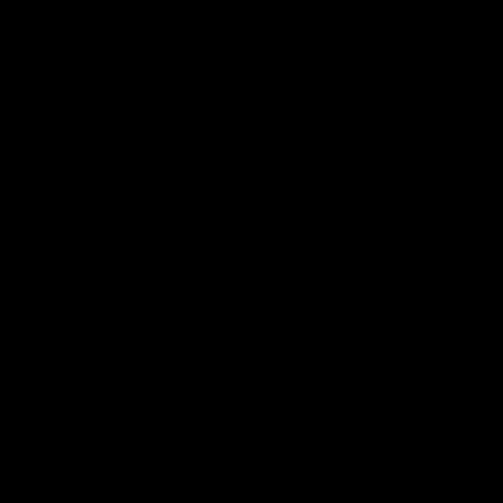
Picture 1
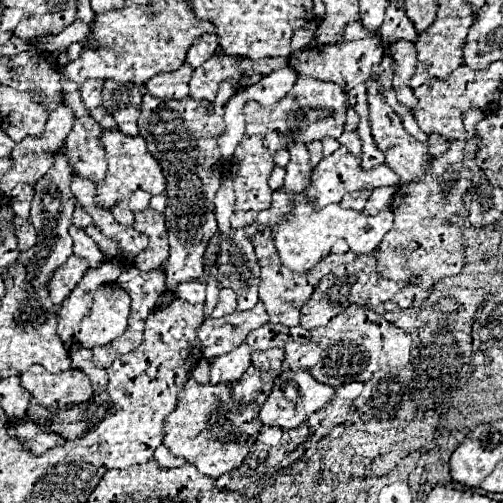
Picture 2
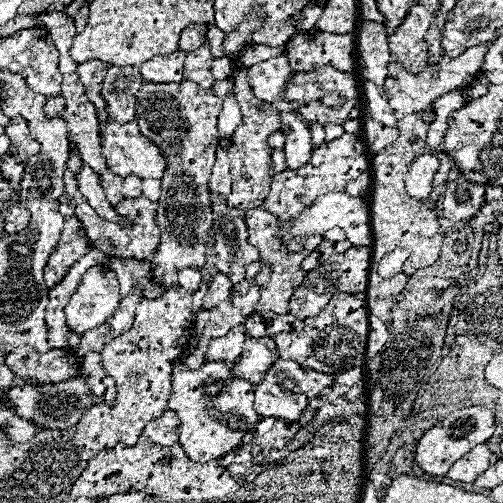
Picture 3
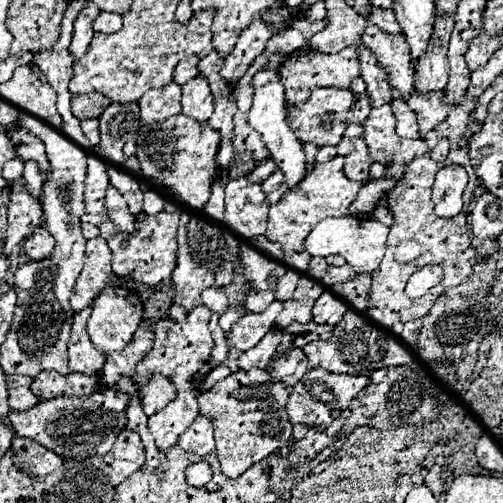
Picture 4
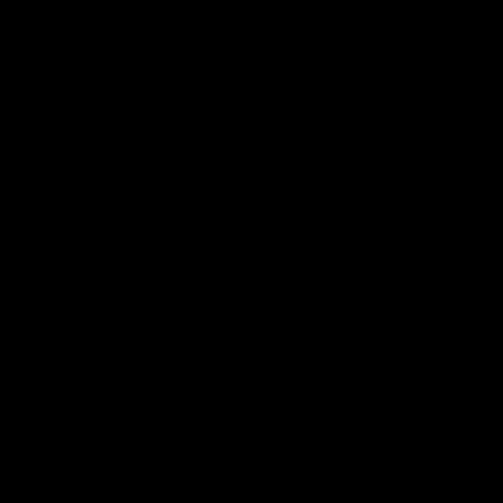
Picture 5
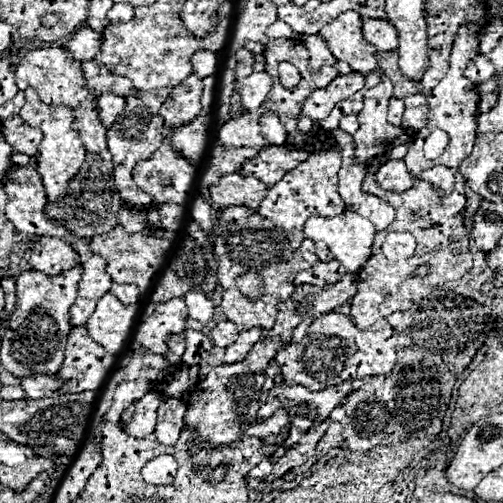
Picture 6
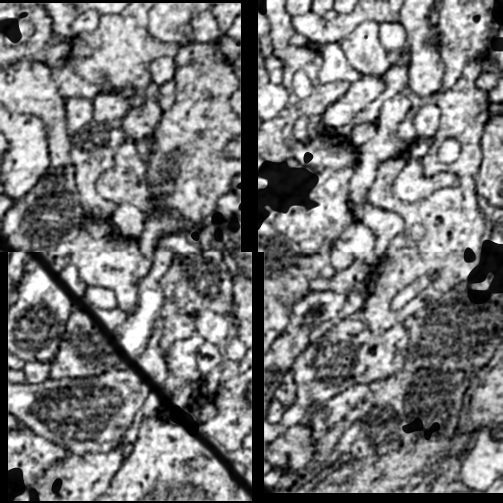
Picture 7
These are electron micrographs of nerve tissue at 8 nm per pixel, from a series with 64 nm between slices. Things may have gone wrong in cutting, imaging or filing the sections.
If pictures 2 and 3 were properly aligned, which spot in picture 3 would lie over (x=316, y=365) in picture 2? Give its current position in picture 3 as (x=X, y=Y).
(x=306, y=351)

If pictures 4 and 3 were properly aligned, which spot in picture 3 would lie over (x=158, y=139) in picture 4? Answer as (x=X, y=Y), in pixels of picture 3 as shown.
(x=161, y=104)

